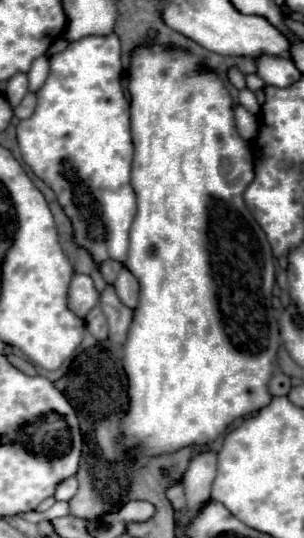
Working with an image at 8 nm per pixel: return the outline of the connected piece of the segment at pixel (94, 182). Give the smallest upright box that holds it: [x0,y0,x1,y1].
[16,36,136,262]

